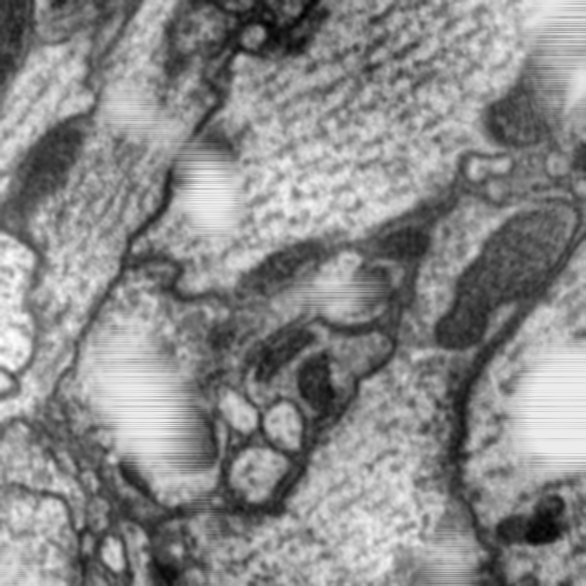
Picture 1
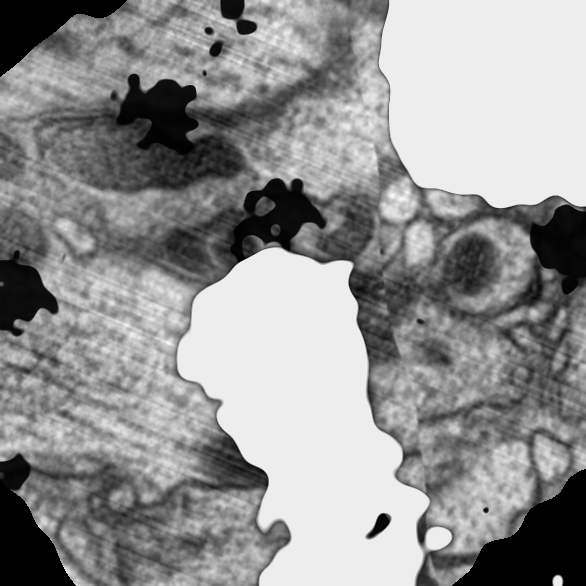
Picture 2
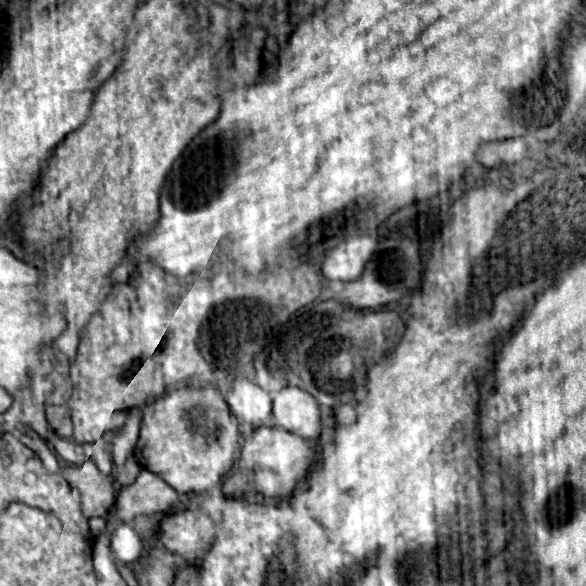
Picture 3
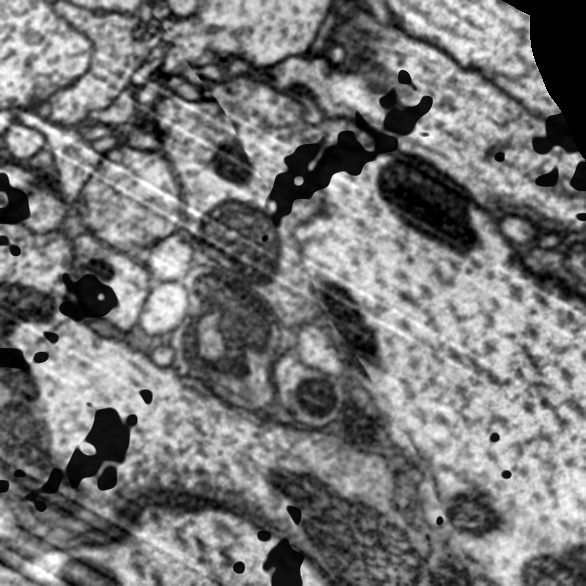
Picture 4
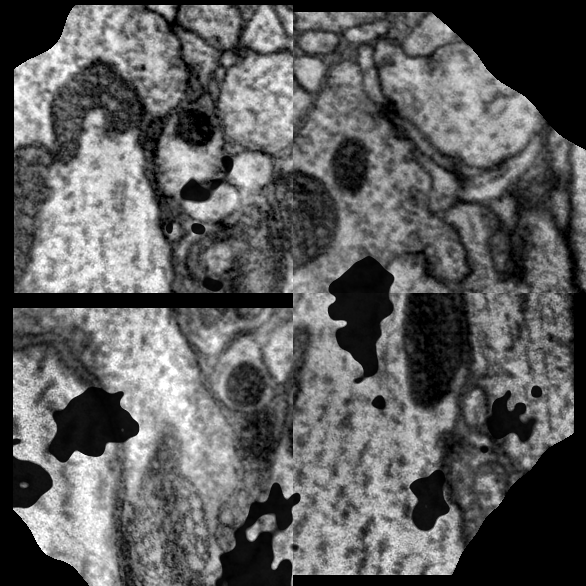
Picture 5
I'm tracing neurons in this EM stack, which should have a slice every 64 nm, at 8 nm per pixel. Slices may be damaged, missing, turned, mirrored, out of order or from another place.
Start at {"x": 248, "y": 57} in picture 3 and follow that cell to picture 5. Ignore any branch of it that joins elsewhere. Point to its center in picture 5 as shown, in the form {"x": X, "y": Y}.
{"x": 474, "y": 407}

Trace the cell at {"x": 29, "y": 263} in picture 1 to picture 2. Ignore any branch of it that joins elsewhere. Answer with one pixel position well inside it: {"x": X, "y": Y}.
{"x": 470, "y": 514}

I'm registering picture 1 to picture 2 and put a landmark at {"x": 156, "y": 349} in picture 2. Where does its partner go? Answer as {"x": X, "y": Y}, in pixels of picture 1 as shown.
{"x": 349, "y": 159}

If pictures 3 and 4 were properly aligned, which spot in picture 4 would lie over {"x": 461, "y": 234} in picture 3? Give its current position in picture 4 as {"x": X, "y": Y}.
{"x": 350, "y": 461}

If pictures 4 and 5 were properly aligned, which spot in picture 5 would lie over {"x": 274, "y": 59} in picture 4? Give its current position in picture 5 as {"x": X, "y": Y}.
{"x": 448, "y": 144}

